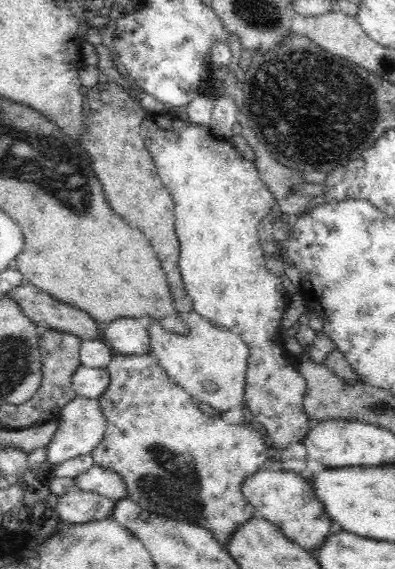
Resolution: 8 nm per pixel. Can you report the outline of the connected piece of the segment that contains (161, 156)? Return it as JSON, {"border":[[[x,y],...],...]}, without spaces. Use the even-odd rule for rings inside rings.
{"border":[[[168,112],[163,113],[147,113],[140,123],[140,134],[144,139],[144,144],[152,155],[153,163],[155,164],[156,170],[164,183],[164,186],[169,190],[171,197],[174,201],[174,218],[175,218],[175,231],[180,243],[180,258],[178,259],[178,266],[180,267],[180,274],[182,275],[182,281],[186,292],[191,296],[193,300],[193,308],[196,313],[199,313],[202,317],[205,317],[211,323],[215,323],[224,329],[229,329],[235,335],[240,336],[241,340],[249,347],[250,357],[248,359],[247,372],[247,385],[245,387],[244,400],[246,405],[251,410],[255,421],[261,423],[266,431],[267,435],[272,439],[273,447],[277,447],[279,453],[287,449],[287,445],[292,441],[301,442],[302,439],[307,435],[311,425],[315,424],[315,420],[309,417],[303,411],[303,400],[306,393],[306,385],[309,383],[298,371],[298,363],[300,357],[292,356],[285,350],[284,344],[286,339],[286,333],[281,329],[281,323],[283,321],[283,315],[287,310],[288,299],[290,294],[286,290],[285,286],[281,282],[279,276],[275,276],[269,273],[265,267],[267,263],[266,256],[263,254],[263,246],[261,246],[262,236],[257,231],[257,226],[265,217],[268,216],[271,207],[275,203],[275,199],[267,189],[265,183],[263,183],[262,177],[260,176],[259,170],[256,168],[253,160],[244,159],[237,149],[233,146],[230,140],[215,136],[211,132],[209,126],[199,125],[188,120],[181,120],[176,114]]]}

